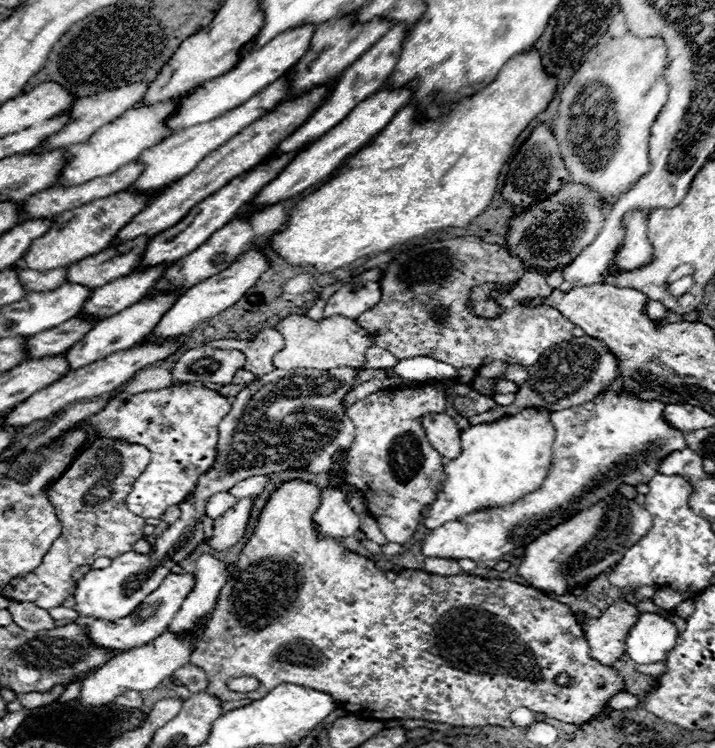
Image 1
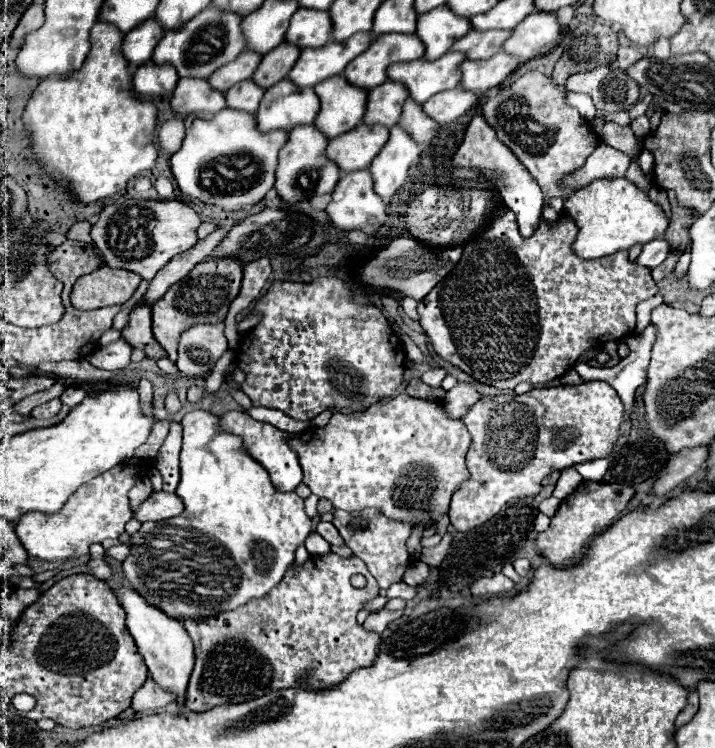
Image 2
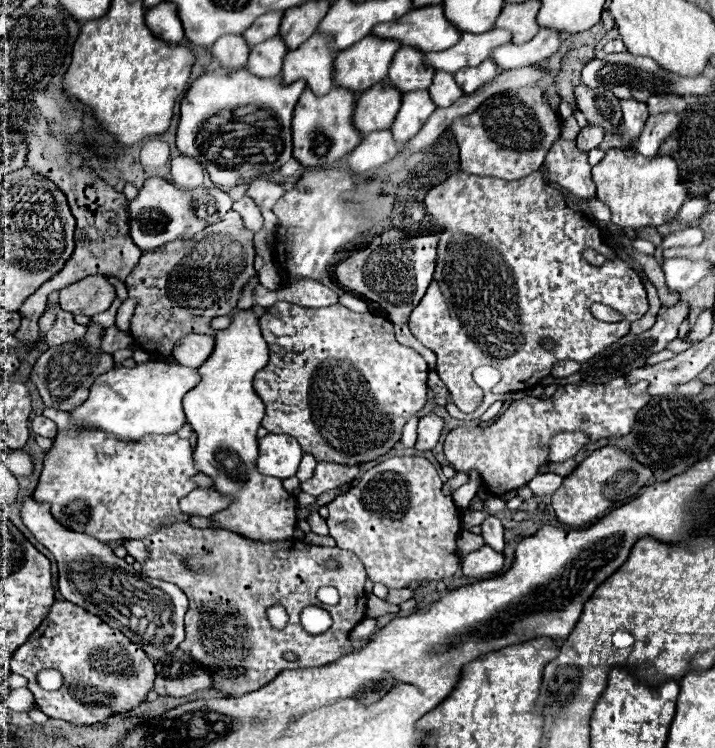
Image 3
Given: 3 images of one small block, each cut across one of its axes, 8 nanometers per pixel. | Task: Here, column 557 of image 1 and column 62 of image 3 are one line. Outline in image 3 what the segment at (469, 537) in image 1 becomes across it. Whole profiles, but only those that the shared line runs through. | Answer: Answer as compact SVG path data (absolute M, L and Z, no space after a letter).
M46 408L42 412L46 418L58 424L58 436L54 438L52 450L44 458L44 470L40 482L34 490L36 502L50 504L52 516L66 526L68 530L90 534L100 542L110 540L142 540L152 528L170 522L186 522L190 516L180 514L178 502L184 494L196 488L190 478L196 474L192 462L192 446L190 440L178 438L176 434L150 434L140 442L126 444L114 436L100 434L100 430L82 430L74 432L70 424L70 414L54 408Z

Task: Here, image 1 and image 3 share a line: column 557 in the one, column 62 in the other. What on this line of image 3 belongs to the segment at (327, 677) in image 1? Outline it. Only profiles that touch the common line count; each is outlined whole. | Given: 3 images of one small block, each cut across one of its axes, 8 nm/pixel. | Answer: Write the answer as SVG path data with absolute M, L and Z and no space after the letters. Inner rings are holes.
M66 600L54 602L54 606L50 608L44 622L36 628L36 632L28 638L28 642L24 646L20 646L20 650L16 650L16 654L10 660L10 668L14 674L20 674L28 680L28 688L34 694L36 706L46 716L66 720L72 724L88 724L88 726L102 722L108 716L118 714L120 710L132 710L132 706L140 706L140 702L144 702L146 694L152 690L152 684L156 678L154 664L144 654L144 650L140 650L140 646L136 646L132 640L128 640L120 630L112 630L108 624L104 624L94 614L90 614L90 612L82 610L80 606L66 602ZM50 668L58 670L64 678L64 684L52 692L42 690L36 682L36 674L40 670L50 670Z

